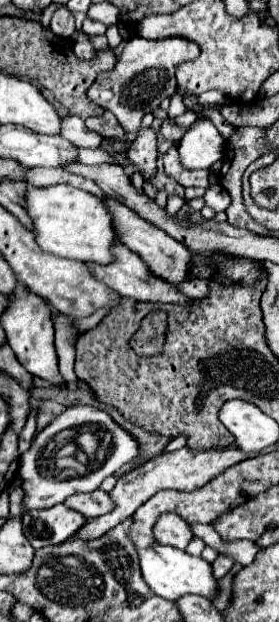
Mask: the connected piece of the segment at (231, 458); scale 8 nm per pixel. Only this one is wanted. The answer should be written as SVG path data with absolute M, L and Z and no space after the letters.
M182 447L178 451L172 453L162 453L160 457L140 465L138 469L118 477L116 487L108 493L112 503L116 503L116 507L108 513L108 515L100 515L96 519L88 519L88 523L84 523L84 527L80 531L76 531L76 535L72 535L72 539L94 539L104 535L106 531L110 531L112 527L116 527L116 523L128 519L128 515L132 515L144 501L148 501L148 497L152 497L156 491L162 489L180 489L180 491L194 491L202 485L206 485L210 479L214 479L216 475L220 475L226 467L248 459L248 455L244 455L240 449L212 449L212 451L192 451L190 447Z

